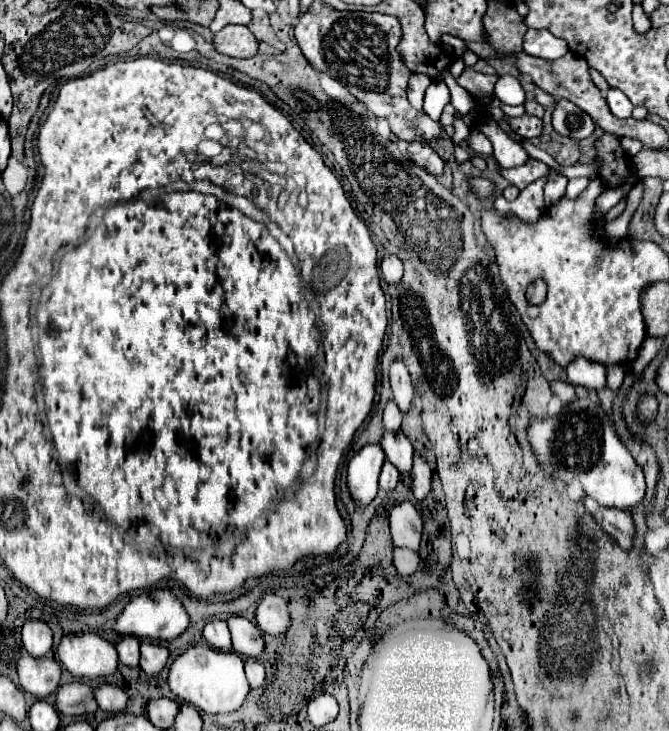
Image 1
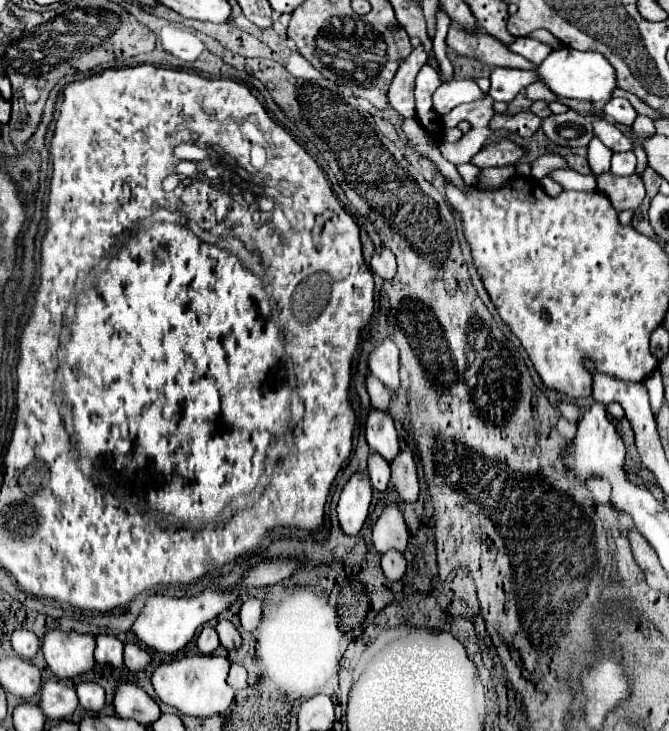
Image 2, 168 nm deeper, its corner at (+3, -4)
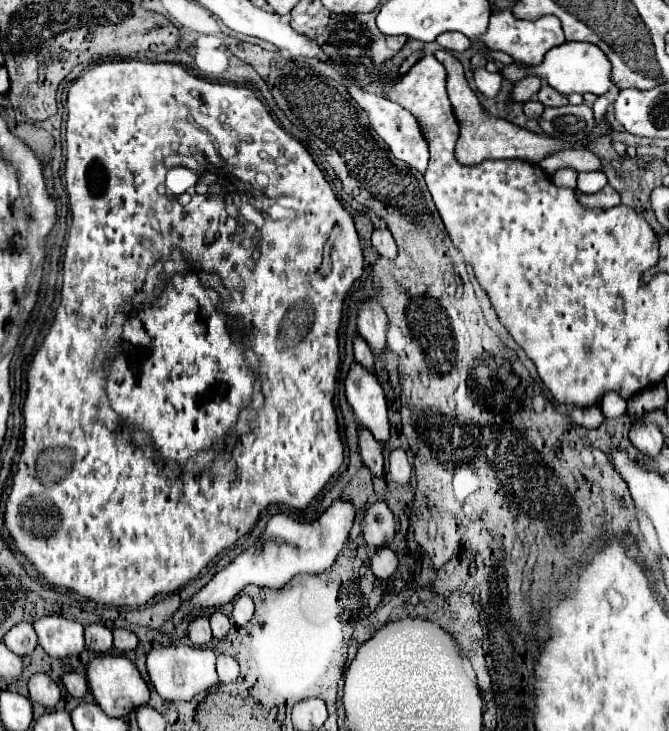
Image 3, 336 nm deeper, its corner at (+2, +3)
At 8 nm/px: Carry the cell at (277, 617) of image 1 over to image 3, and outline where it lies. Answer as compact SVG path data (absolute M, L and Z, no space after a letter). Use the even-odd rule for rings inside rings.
M243 594L233 604L233 620L237 626L245 626L251 618L253 618L253 600Z

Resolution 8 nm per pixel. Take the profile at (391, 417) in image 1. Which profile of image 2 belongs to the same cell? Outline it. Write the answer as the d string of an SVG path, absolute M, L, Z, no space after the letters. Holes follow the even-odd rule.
M370 373L366 377L366 383L368 383L368 393L370 393L372 407L376 407L376 411L388 413L388 405L390 405L390 393L388 393L388 389L384 389L384 385L376 377L372 377Z

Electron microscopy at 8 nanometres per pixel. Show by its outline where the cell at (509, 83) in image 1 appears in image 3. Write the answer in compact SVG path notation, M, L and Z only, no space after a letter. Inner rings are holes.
M565 42L553 50L547 52L543 64L539 66L523 66L523 64L511 64L503 68L503 76L511 82L517 82L525 76L545 76L549 80L549 86L553 86L555 90L559 90L561 94L571 94L571 92L593 92L597 96L607 94L613 86L611 82L611 72L609 72L609 60L605 58L605 54L587 42Z

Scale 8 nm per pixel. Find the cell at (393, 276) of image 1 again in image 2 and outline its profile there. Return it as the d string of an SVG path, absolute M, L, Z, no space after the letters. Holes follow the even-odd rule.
M382 249L380 253L376 253L372 257L370 267L384 281L392 281L394 275L396 275L396 259L394 259L394 253L390 249Z

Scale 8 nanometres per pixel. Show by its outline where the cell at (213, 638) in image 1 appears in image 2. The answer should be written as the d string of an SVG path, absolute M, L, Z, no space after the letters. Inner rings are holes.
M206 625L206 627L200 631L200 635L198 635L198 639L196 639L196 645L198 645L200 653L204 653L204 655L212 655L212 653L218 649L218 645L220 645L216 629Z

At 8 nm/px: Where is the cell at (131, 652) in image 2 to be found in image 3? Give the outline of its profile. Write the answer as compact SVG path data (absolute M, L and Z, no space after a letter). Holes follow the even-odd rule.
M115 628L113 630L113 648L119 650L119 652L127 652L127 650L133 650L137 646L137 636L129 630L123 630L123 628Z

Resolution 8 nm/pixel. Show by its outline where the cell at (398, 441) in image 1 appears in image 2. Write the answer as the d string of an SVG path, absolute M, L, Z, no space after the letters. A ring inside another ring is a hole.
M372 409L366 419L366 441L370 449L382 455L386 461L394 461L400 453L400 439L394 429L392 417L376 409Z

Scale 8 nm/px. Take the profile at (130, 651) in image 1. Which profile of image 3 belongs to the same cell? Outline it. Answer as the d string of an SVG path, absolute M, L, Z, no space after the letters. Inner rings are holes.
M89 624L85 626L85 646L95 654L111 652L113 648L113 634L103 624Z

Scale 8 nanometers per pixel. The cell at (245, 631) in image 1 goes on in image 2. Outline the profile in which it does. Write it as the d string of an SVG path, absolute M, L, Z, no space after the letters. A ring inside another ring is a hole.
M220 621L216 625L216 631L218 631L222 647L226 647L226 649L242 647L242 635L240 635L240 631L230 621Z

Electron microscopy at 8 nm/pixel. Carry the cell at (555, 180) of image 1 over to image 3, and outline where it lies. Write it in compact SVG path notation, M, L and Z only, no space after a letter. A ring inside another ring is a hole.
M565 166L565 168L559 168L553 176L551 176L553 182L557 182L559 186L569 186L569 188L575 188L577 186L577 170Z

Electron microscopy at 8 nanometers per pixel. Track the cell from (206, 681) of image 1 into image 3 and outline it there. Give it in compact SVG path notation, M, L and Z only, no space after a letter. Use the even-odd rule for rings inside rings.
M171 644L171 646L153 648L147 656L147 672L157 694L165 700L189 702L197 694L219 684L215 672L215 652L211 648L193 648L189 644Z

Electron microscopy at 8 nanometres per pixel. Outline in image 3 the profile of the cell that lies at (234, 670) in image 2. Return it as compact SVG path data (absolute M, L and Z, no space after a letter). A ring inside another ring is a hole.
M219 654L217 656L217 676L219 682L233 682L239 678L239 664L233 656Z

